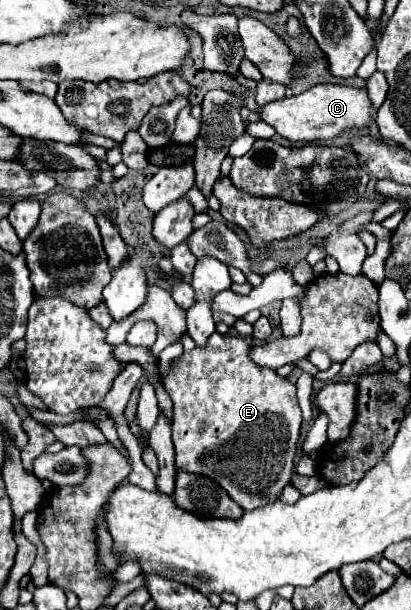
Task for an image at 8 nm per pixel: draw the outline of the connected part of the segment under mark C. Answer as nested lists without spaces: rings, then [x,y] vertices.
[[[315,85],[305,93],[271,101],[259,107],[259,117],[289,141],[325,141],[337,137],[341,131],[363,129],[373,123],[367,91],[343,85]]]

